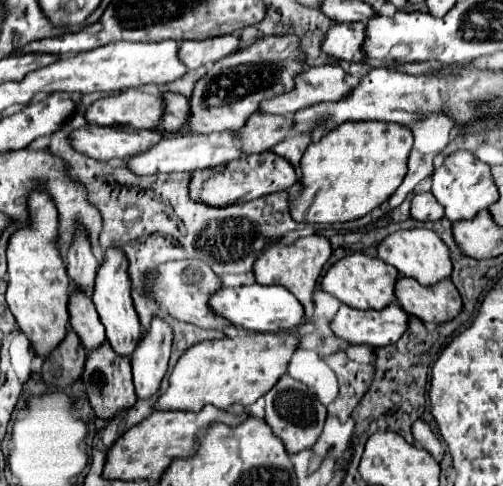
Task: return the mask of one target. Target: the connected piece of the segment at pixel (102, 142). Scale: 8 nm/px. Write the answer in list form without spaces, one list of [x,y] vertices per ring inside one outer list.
[[[80,127],[72,135],[72,145],[92,159],[130,159],[164,139],[158,129],[132,129],[132,127]]]

